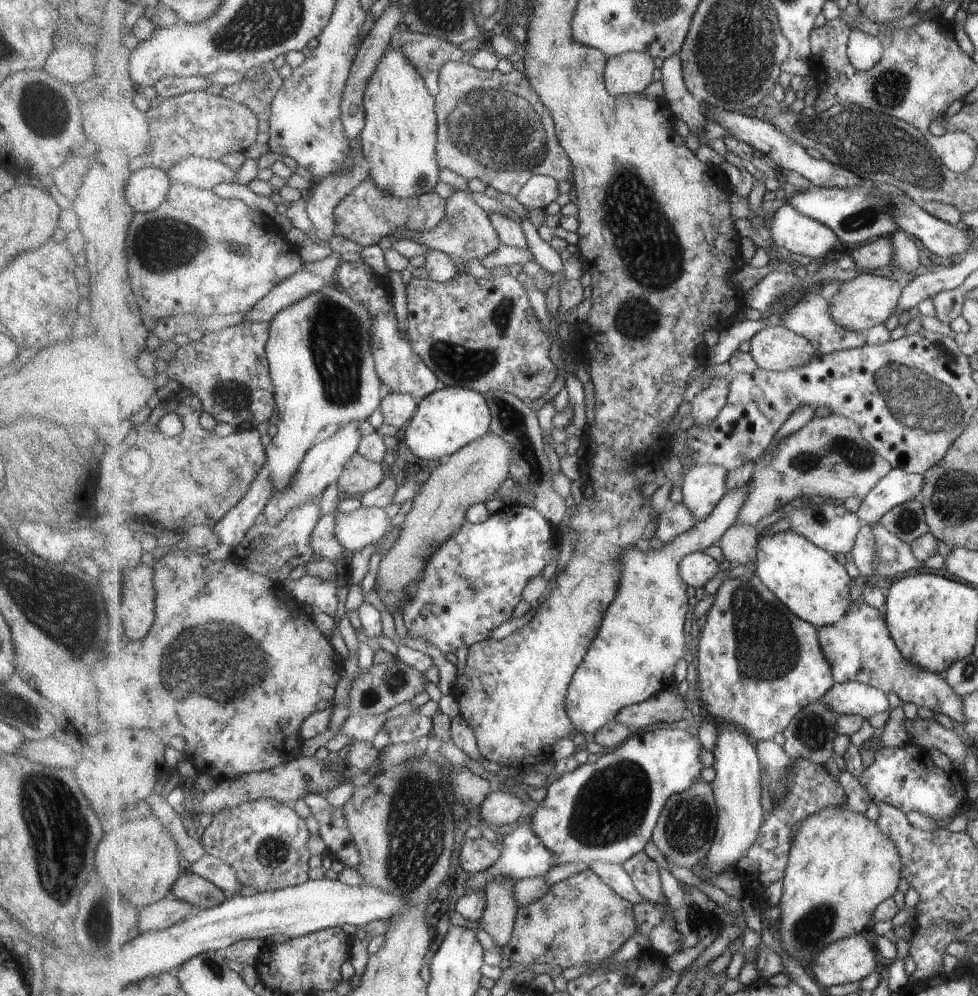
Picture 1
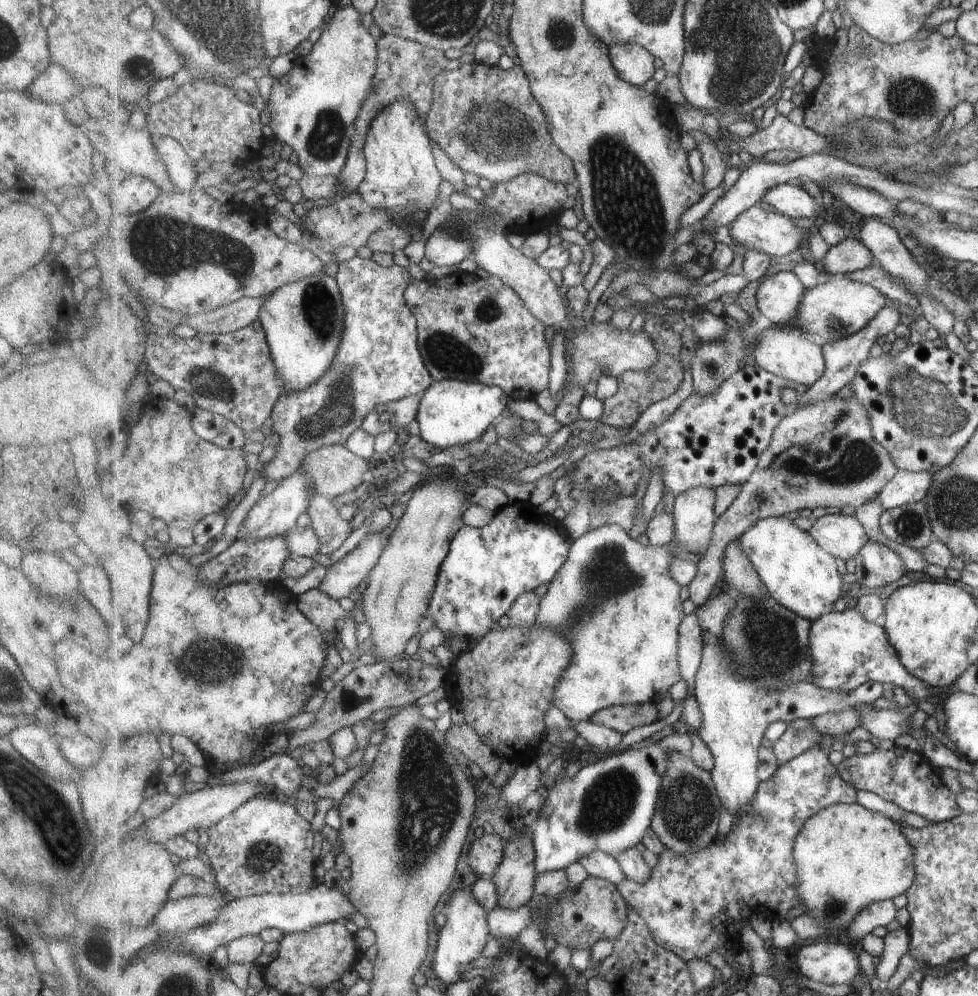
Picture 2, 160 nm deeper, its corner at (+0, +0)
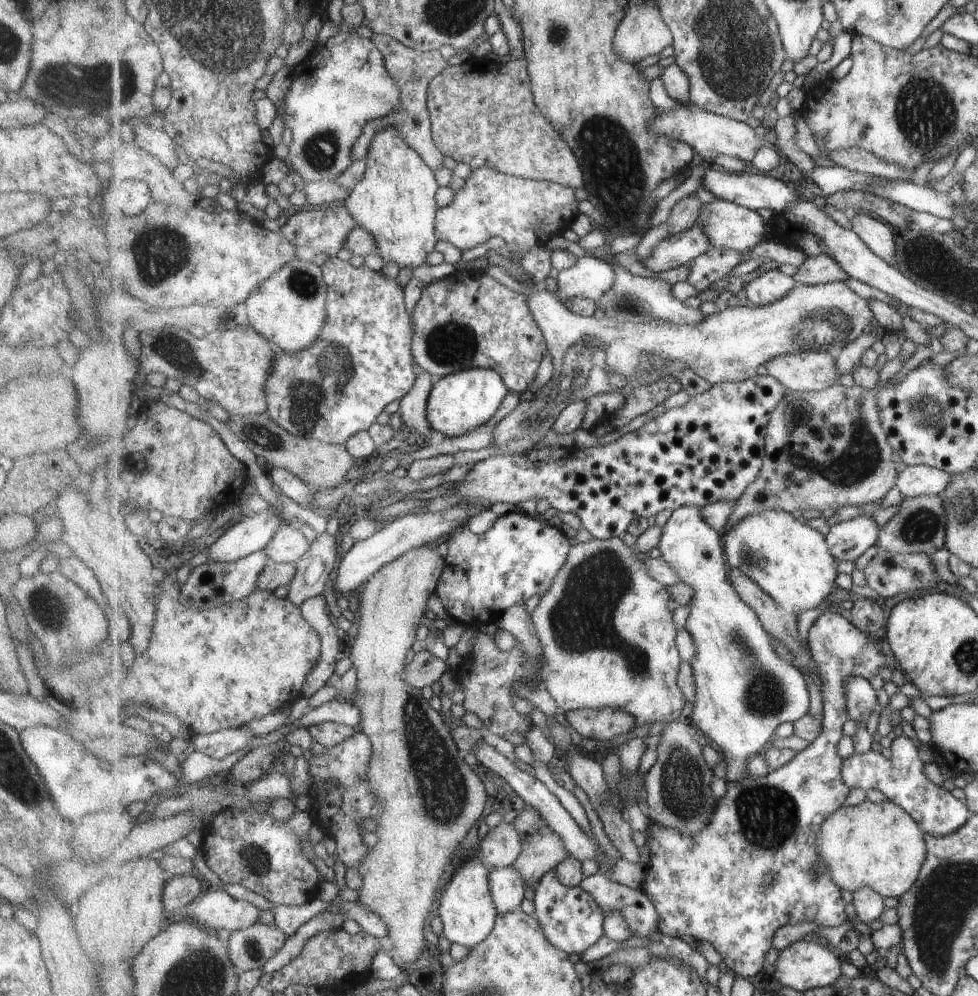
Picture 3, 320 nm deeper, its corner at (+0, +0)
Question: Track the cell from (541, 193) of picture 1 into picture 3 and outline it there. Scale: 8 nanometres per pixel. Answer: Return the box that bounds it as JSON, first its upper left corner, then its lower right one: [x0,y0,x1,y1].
[436,163,579,284]

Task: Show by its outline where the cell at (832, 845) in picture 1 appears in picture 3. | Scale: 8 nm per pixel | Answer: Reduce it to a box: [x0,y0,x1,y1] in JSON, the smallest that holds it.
[817,800,928,898]

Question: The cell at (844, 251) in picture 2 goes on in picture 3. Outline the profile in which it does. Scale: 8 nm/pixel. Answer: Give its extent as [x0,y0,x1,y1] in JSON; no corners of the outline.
[793,254,850,285]

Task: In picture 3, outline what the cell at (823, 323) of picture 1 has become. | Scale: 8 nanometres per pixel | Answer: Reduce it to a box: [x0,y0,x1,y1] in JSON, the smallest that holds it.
[746,269,798,306]

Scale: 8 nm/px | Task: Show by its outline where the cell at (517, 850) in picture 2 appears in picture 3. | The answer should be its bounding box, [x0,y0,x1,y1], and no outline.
[513,805,570,886]

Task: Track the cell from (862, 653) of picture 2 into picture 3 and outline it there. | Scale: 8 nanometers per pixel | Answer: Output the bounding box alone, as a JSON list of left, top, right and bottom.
[640,611,887,978]

